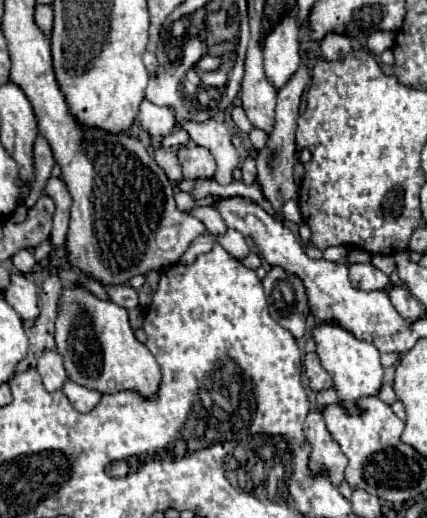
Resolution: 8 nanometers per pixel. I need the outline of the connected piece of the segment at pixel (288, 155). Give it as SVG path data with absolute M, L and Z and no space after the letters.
M301 55L301 65L295 71L295 75L279 89L277 93L277 117L275 117L275 125L271 129L271 133L267 135L267 143L261 151L257 151L255 163L257 163L257 183L265 195L265 199L269 199L269 203L273 205L273 219L283 221L281 217L281 207L289 201L289 199L297 199L299 195L299 187L293 181L293 169L295 169L295 151L297 151L297 143L295 143L295 131L297 131L297 117L299 117L299 103L301 103L301 95L305 85L309 83L309 59L305 55Z

